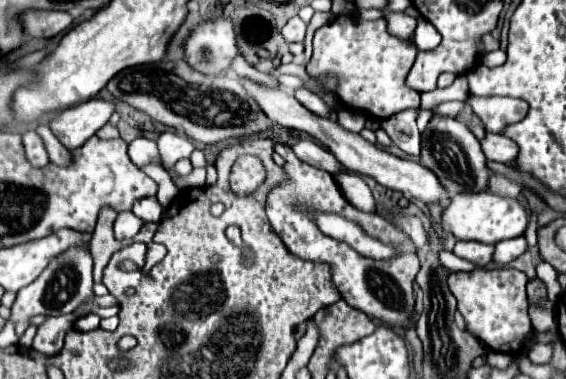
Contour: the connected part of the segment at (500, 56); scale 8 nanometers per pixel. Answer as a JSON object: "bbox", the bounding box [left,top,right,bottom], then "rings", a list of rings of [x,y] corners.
{"bbox":[482,49,506,67],"rings":[[[502,49],[492,51],[492,53],[486,53],[482,57],[482,65],[486,65],[486,67],[496,67],[496,65],[502,65],[504,61],[506,61],[506,53]]]}

